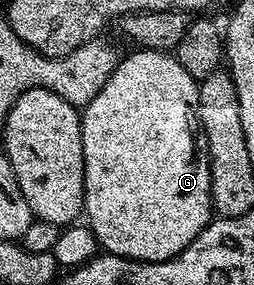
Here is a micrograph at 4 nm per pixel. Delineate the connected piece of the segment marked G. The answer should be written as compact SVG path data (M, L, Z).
M136 49L133 55L125 54L120 64L110 73L106 85L90 101L87 107L83 108L80 116L80 128L82 129L82 153L84 154L84 215L87 226L91 227L97 244L107 254L121 255L127 259L137 259L147 263L161 263L167 259L174 259L202 229L206 229L214 218L212 209L212 186L210 185L210 165L208 164L208 144L200 129L200 117L196 114L198 109L198 93L200 88L197 80L182 69L182 65L176 59L175 54L167 51L152 51Z

